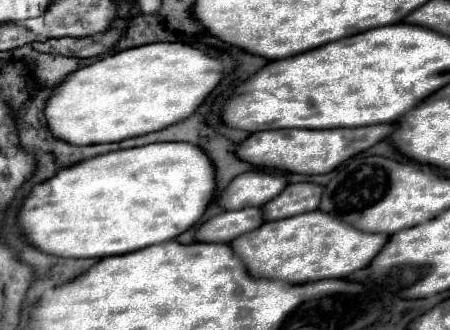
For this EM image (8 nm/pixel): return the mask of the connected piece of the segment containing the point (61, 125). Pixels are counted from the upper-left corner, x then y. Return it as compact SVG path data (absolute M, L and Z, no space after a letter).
M150 43L108 55L64 77L46 101L44 121L56 139L70 145L114 143L190 117L220 79L218 59L184 43Z

